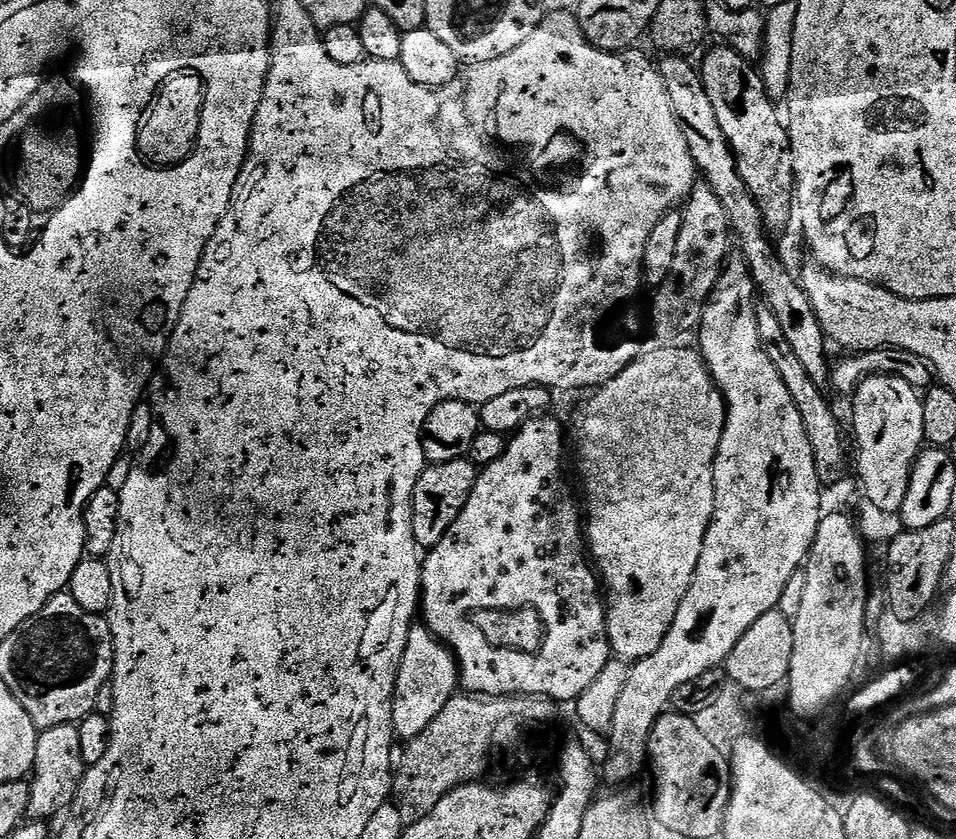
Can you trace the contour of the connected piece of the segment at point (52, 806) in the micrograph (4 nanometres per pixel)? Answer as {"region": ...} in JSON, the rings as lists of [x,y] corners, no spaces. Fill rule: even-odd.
{"region":[[[63,724],[43,729],[36,737],[36,753],[34,766],[30,773],[30,800],[27,815],[33,821],[44,822],[60,807],[71,805],[76,797],[76,787],[84,777],[86,765],[82,758],[82,746],[78,746],[78,727],[76,724]],[[32,815],[32,816],[31,816]]]}

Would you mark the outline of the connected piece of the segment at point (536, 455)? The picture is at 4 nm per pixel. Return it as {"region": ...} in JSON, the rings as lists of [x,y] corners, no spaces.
{"region":[[[545,414],[542,416],[535,416],[532,420],[527,420],[523,425],[511,433],[510,439],[505,443],[504,452],[498,458],[494,458],[489,464],[483,465],[476,473],[476,481],[474,482],[474,490],[470,494],[470,498],[466,502],[466,506],[462,506],[462,510],[458,514],[458,518],[446,530],[446,534],[442,539],[434,545],[433,548],[427,549],[426,555],[422,560],[422,567],[420,569],[420,598],[418,601],[419,611],[424,612],[423,623],[438,639],[444,641],[452,650],[453,656],[456,657],[456,666],[458,669],[458,680],[462,685],[463,691],[468,694],[475,694],[477,696],[510,696],[513,698],[523,698],[526,695],[548,695],[550,699],[563,702],[574,702],[586,690],[586,686],[590,686],[590,682],[594,682],[594,678],[598,678],[598,674],[602,674],[602,670],[608,661],[613,659],[614,653],[612,651],[612,644],[608,640],[608,614],[606,611],[606,600],[602,595],[602,584],[598,579],[597,569],[594,567],[593,561],[590,559],[589,549],[586,547],[586,532],[582,527],[582,508],[575,504],[574,501],[568,497],[568,492],[564,489],[564,480],[560,477],[560,455],[564,452],[564,436],[566,440],[566,432],[560,429],[558,421],[552,417],[552,414]]]}

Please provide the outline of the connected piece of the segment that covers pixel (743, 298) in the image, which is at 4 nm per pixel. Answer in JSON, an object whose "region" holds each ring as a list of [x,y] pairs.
{"region":[[[740,254],[729,255],[720,269],[708,301],[700,310],[700,344],[698,351],[704,357],[713,382],[724,396],[724,429],[716,451],[714,470],[714,514],[708,523],[706,538],[702,542],[702,554],[696,571],[692,573],[692,585],[674,614],[674,622],[662,638],[662,646],[652,656],[635,661],[628,669],[626,686],[618,696],[614,722],[610,729],[612,753],[608,756],[608,776],[620,784],[640,772],[648,760],[648,739],[656,719],[664,715],[668,704],[680,689],[699,681],[707,672],[719,669],[728,655],[738,646],[738,638],[762,618],[762,614],[779,609],[782,590],[795,572],[801,571],[807,561],[822,519],[820,491],[822,485],[814,462],[814,450],[802,424],[802,414],[782,382],[782,374],[774,370],[770,354],[766,354],[762,338],[758,334],[756,310],[758,289],[752,281],[748,263]]]}

